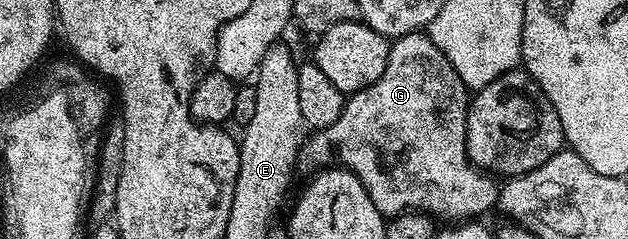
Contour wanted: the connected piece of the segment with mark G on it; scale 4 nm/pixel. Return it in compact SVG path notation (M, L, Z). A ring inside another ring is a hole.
M423 31L411 32L405 36L395 37L391 41L388 50L388 65L386 70L382 70L382 78L378 78L378 82L374 82L370 86L366 86L362 90L351 93L344 101L344 109L338 118L338 122L334 122L334 126L329 128L321 128L311 133L312 137L303 141L300 154L298 157L301 165L309 164L312 170L323 170L329 167L330 162L336 166L343 166L348 171L354 173L362 182L362 186L366 186L366 190L370 194L370 200L374 202L374 206L378 206L378 210L385 218L399 216L402 212L427 212L429 216L437 221L443 222L468 222L473 218L480 218L483 212L488 212L491 208L497 207L500 199L501 185L489 173L478 171L475 164L468 159L468 151L466 150L466 118L468 117L468 105L470 103L470 90L462 82L462 78L454 70L454 66L446 57L440 55L438 46L434 46L431 36Z

